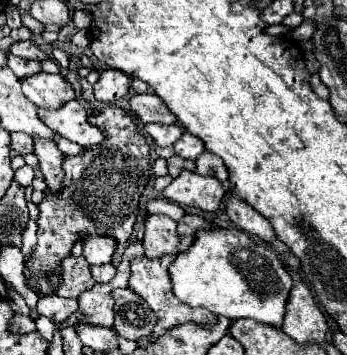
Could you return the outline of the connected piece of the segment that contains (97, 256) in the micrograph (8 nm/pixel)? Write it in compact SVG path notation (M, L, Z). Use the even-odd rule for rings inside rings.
M90 236L84 240L84 258L88 264L108 264L116 250L116 240L108 236Z

